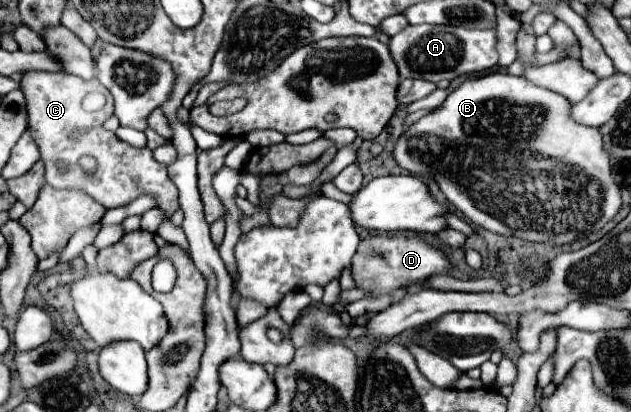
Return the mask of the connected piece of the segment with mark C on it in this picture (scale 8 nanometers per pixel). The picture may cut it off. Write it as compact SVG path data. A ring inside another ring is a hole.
M25 72L23 80L21 80L21 90L27 98L28 129L41 152L41 160L45 162L47 184L51 184L53 188L81 188L89 196L93 196L99 204L103 204L105 208L127 206L135 198L149 194L157 200L157 208L161 208L167 218L171 218L171 214L175 210L179 210L179 194L177 194L175 184L167 176L167 166L159 164L151 156L151 150L147 146L143 146L143 150L129 146L127 142L119 140L115 136L115 132L109 132L103 128L103 122L113 114L113 96L107 92L107 88L97 78L83 80L83 78L67 74L67 72ZM75 130L81 132L81 138L77 138L77 140L71 138L71 132L75 132ZM85 154L95 156L95 160L97 160L97 170L91 176L87 176L83 172L83 168L79 166L79 158ZM57 160L67 164L67 172L57 170L57 166L55 166Z

